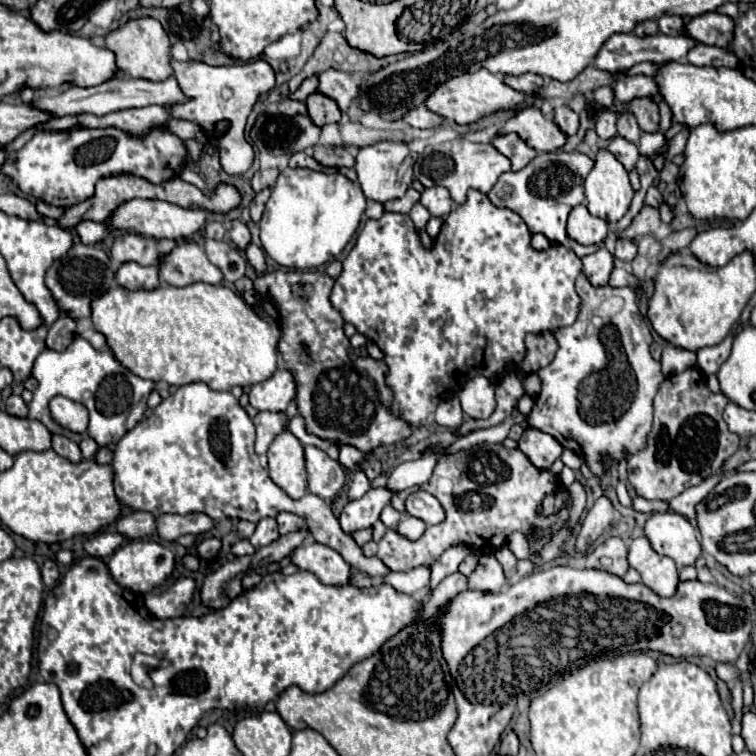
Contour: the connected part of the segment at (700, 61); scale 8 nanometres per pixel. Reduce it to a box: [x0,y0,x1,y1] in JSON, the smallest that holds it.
[687,44,739,68]

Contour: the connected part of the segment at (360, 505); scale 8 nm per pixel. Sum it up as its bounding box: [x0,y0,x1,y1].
[339,486,393,534]

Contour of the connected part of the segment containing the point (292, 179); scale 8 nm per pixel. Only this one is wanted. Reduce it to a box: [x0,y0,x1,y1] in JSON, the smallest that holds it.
[261,168,365,270]

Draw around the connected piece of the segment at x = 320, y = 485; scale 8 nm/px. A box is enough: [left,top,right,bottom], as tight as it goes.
[305,446,343,500]

